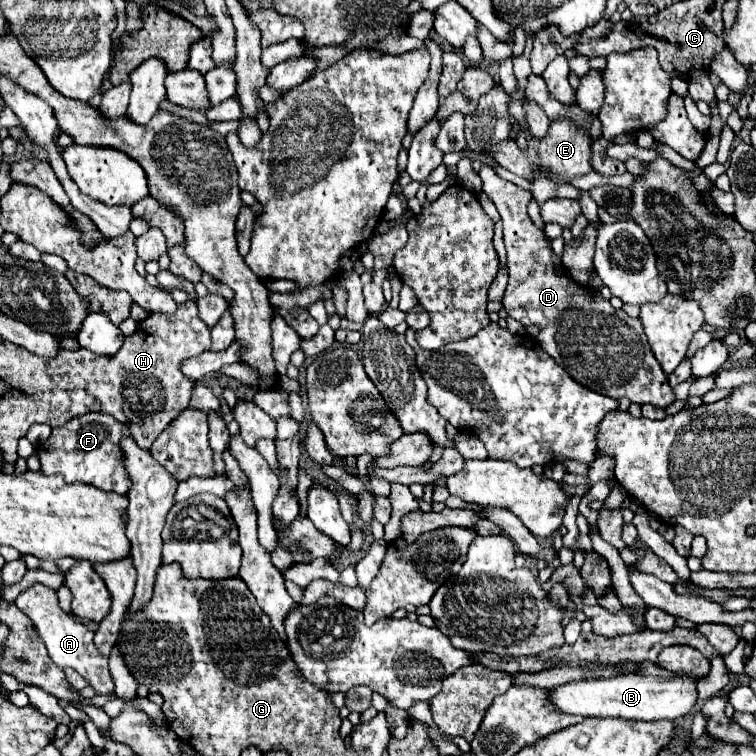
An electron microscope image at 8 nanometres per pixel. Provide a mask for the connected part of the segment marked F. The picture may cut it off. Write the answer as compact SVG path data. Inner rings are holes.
M87 412L83 416L73 416L65 426L53 428L51 436L37 446L41 472L61 474L67 482L85 482L101 490L127 494L131 478L125 472L125 452L121 448L121 440L129 436L129 426L109 414Z

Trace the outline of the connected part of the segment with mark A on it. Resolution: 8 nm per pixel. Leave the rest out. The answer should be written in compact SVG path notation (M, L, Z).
M33 584L27 592L21 592L17 596L15 604L37 626L41 638L45 640L45 646L49 650L51 660L59 668L71 666L73 670L77 670L83 678L89 680L89 684L95 688L97 694L111 694L113 692L113 680L111 680L111 674L107 668L107 658L97 650L97 646L93 642L95 630L91 630L87 624L77 622L73 614L67 614L65 610L61 610L57 592L53 588L49 588L45 584Z

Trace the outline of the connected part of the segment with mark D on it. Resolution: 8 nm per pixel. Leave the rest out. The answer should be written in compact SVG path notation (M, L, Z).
M483 166L479 172L483 192L497 206L503 222L503 238L509 260L509 284L503 296L503 308L523 326L537 326L539 346L565 368L579 384L607 394L609 398L629 398L637 404L667 408L675 394L667 384L667 374L657 364L643 324L639 318L615 310L597 290L577 284L565 270L557 270L551 260L551 244L527 214L531 194L499 178L493 168Z

